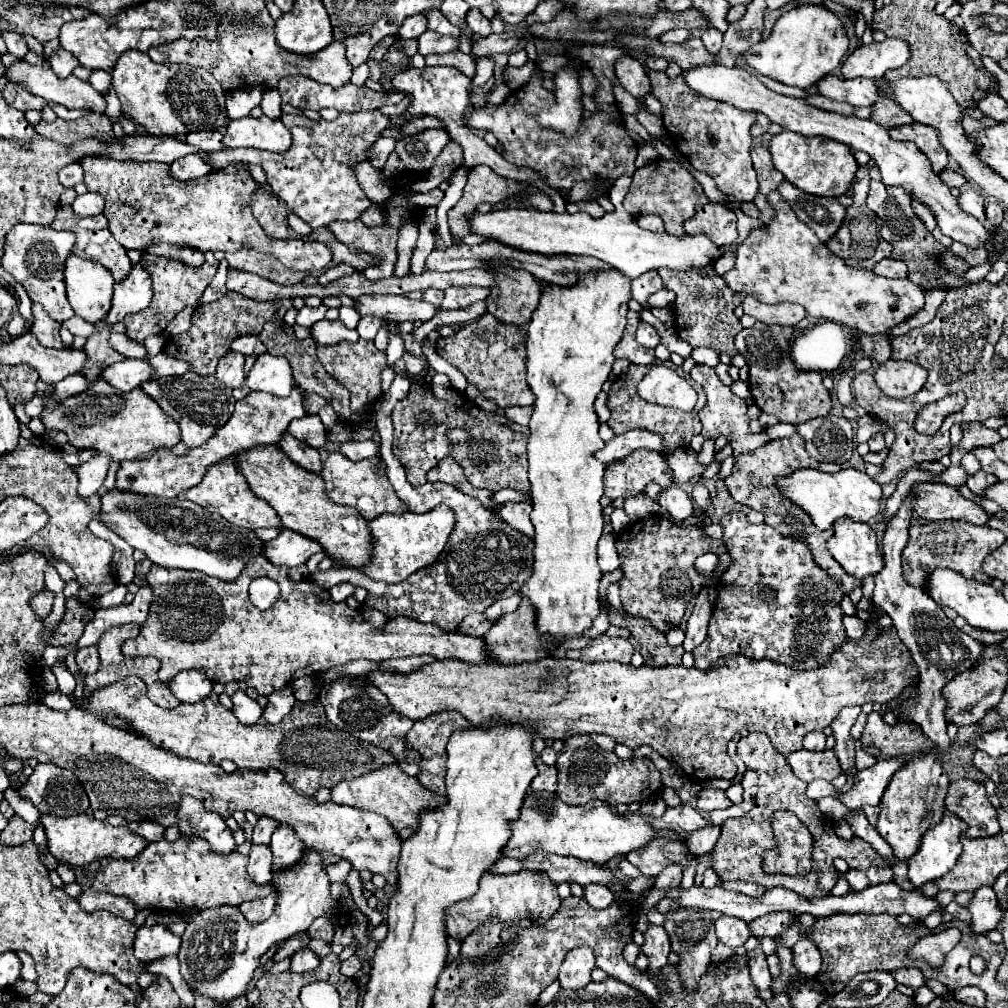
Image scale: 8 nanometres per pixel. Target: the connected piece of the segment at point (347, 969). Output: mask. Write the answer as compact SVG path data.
M351 956L341 964L341 974L347 978L353 978L357 974L357 970L361 970L361 962L357 956Z

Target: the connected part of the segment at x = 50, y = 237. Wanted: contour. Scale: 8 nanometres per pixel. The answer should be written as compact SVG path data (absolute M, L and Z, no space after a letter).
M39 224L15 226L15 230L7 234L5 242L3 268L27 290L29 298L35 304L41 304L43 310L57 322L63 322L75 314L67 302L65 278L63 278L63 268L67 258L71 256L73 246L75 246L75 234L57 232L51 226L39 226Z

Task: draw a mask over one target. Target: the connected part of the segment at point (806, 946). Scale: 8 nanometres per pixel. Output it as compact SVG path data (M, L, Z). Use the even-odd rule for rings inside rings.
M801 938L793 948L793 964L799 972L807 974L809 978L813 978L819 970L821 970L821 954L819 948L815 946L815 942L811 942L809 938Z

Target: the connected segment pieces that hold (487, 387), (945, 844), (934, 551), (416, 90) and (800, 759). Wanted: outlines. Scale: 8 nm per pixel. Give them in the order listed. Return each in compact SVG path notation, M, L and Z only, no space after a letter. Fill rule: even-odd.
M491 314L461 326L453 336L437 340L437 354L445 358L449 364L457 366L467 382L471 382L487 400L495 402L501 408L511 406L533 406L535 394L531 394L525 374L525 332L519 326L507 326L497 322Z
M945 812L939 826L927 830L917 854L907 860L909 880L913 886L923 886L951 872L963 852L959 840L965 830L967 824L951 816L951 812Z
M943 520L943 522L927 522L921 526L909 528L909 540L903 548L903 574L911 586L925 586L925 578L935 568L951 568L965 578L973 578L977 582L991 584L993 578L983 572L983 560L989 552L995 552L1003 542L1005 534L993 530L989 526L975 526L963 520Z
M425 66L425 68L407 68L399 74L395 74L393 78L393 86L399 92L405 92L411 96L411 104L407 108L407 114L411 116L433 116L437 120L441 120L443 128L449 132L449 136L461 146L463 150L463 158L465 158L465 168L473 168L479 164L487 164L495 174L509 178L509 180L519 180L519 182L533 182L539 180L541 176L531 170L531 168L519 168L511 162L507 162L499 152L495 152L495 148L491 148L481 136L475 136L465 124L463 124L463 114L467 110L469 104L469 92L471 92L471 78L467 78L465 74L461 74L457 68L453 66Z
M799 750L795 754L789 754L787 762L791 764L793 774L803 782L813 782L815 778L831 782L841 774L841 766L833 750L823 750L823 752Z

